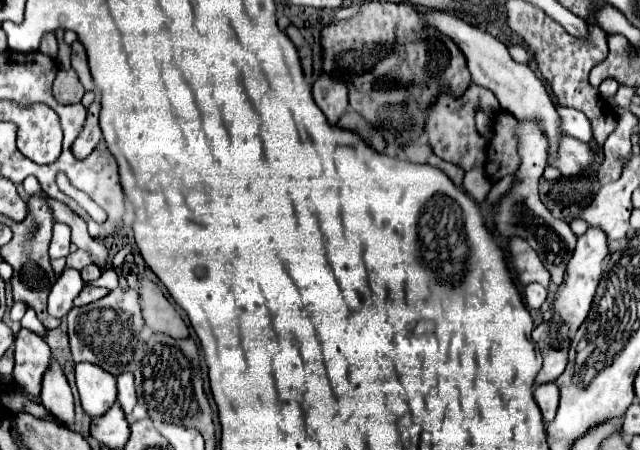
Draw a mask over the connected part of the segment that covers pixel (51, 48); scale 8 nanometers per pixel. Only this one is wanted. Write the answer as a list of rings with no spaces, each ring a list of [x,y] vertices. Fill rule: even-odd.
[[[46,34],[46,36],[42,38],[40,52],[42,52],[42,54],[46,54],[46,56],[56,58],[56,54],[58,54],[58,40],[56,40],[56,36],[54,36],[54,34]]]

